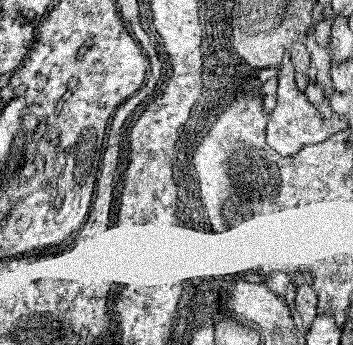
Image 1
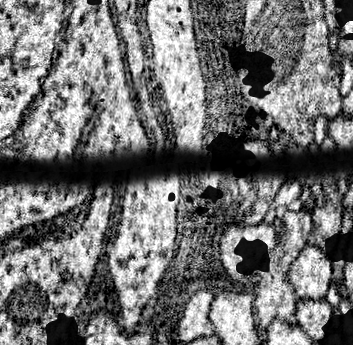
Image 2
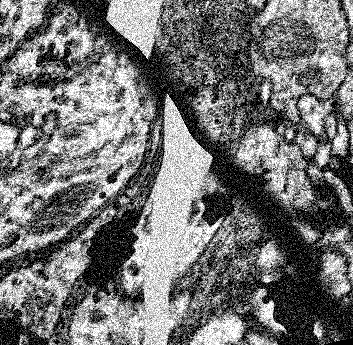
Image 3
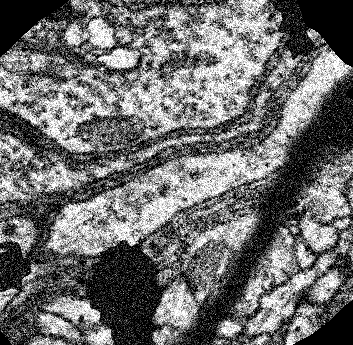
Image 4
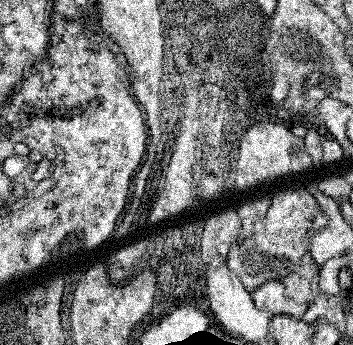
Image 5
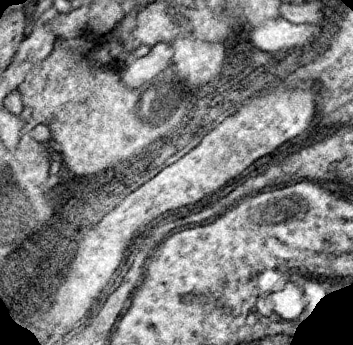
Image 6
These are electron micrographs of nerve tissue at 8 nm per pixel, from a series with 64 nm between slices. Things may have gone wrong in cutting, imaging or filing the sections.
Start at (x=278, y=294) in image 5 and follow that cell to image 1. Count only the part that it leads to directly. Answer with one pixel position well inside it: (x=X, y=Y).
(x=323, y=343)

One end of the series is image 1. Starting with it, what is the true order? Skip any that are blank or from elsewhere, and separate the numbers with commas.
1, 2, 4, 6, 3, 5

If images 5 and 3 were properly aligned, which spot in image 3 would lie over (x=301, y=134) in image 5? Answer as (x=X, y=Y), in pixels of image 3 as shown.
(x=281, y=132)

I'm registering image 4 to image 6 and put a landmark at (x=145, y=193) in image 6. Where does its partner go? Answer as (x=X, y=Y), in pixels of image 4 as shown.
(x=241, y=175)

